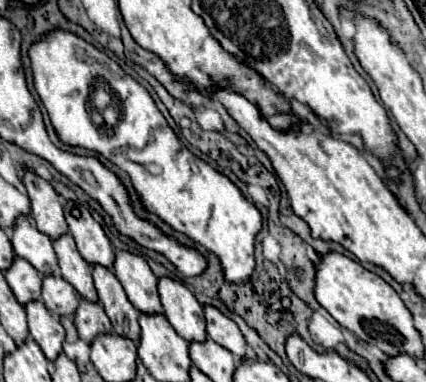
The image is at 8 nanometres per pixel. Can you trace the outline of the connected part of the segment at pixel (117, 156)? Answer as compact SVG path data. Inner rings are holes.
M57 30L55 34L49 34L47 38L43 38L43 42L33 44L29 50L29 58L31 58L31 66L33 66L35 90L43 102L43 106L47 108L49 120L51 120L59 140L69 146L81 146L85 150L93 150L93 152L101 154L103 158L107 158L109 162L113 162L115 166L119 166L131 178L131 184L139 194L141 206L147 212L159 216L173 230L185 234L195 244L201 244L203 248L213 252L219 258L221 272L227 282L247 284L253 270L255 270L253 242L255 242L257 232L261 230L259 210L239 192L239 188L227 176L219 174L209 164L195 158L179 142L179 138L175 136L175 132L169 128L167 120L163 118L163 114L155 106L153 98L149 96L149 92L143 86L139 86L133 78L125 76L125 72L115 62L111 62L105 54L95 50L83 38L79 38L75 34L61 32L61 30ZM89 76L91 78L101 76L115 90L115 94L121 102L121 122L117 124L117 128L113 128L113 132L105 132L103 128L93 128L89 122L89 112L85 108L87 100L89 100ZM149 168L159 170L159 174L149 174Z

